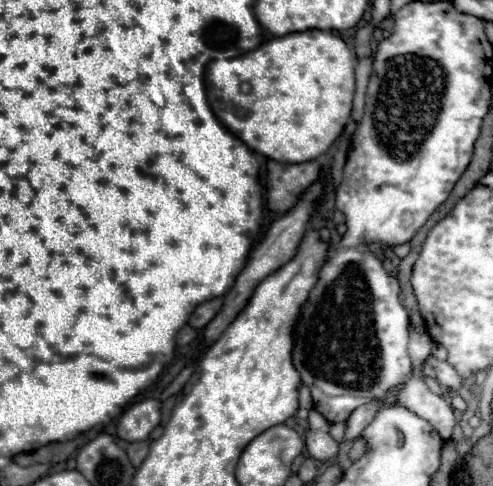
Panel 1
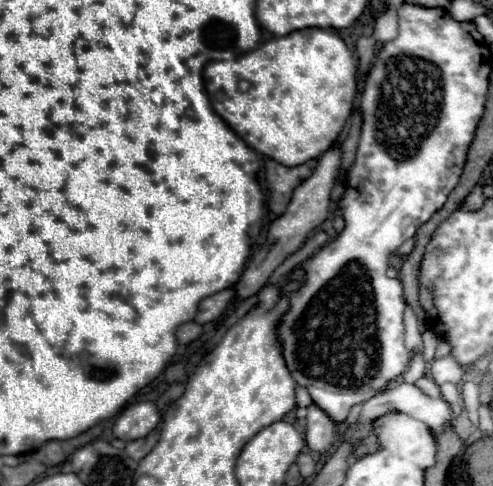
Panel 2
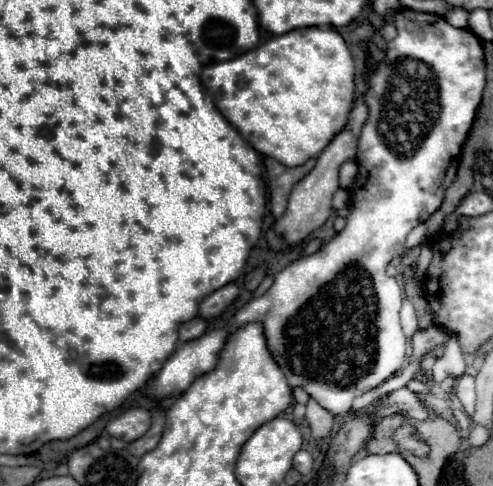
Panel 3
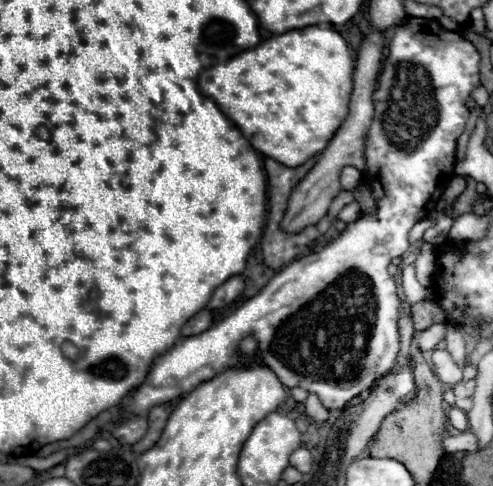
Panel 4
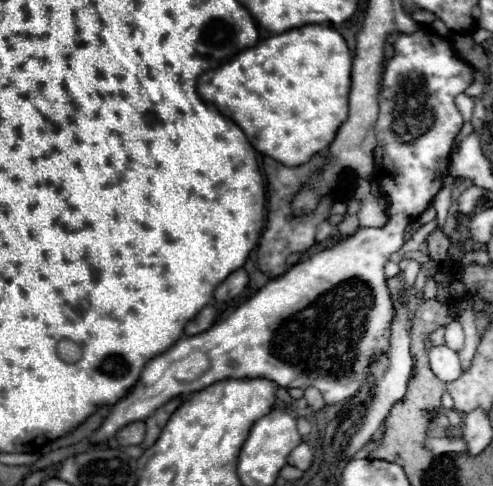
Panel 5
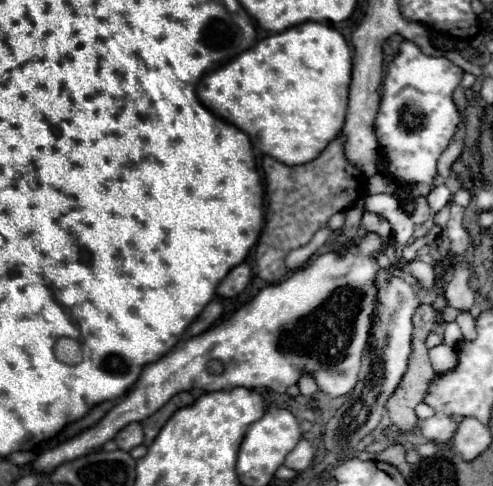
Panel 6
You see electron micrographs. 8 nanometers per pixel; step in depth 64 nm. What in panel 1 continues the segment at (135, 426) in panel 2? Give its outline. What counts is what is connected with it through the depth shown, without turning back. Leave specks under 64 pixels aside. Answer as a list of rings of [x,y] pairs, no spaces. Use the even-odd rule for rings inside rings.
[[[148,398],[148,400],[132,404],[122,414],[116,426],[116,436],[126,442],[146,440],[158,424],[160,424],[160,402]]]

